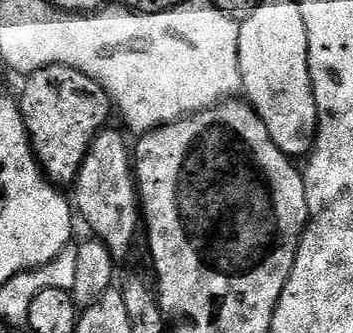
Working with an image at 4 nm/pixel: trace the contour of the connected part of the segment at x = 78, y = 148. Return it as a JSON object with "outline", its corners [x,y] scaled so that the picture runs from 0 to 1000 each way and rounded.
{"outline":[[[184,189],[119,201],[113,213],[85,216],[74,237],[65,297],[51,300],[51,315],[99,474],[147,550],[210,553],[258,426],[306,378],[303,354],[320,345],[320,312],[303,270],[241,219]]]}

